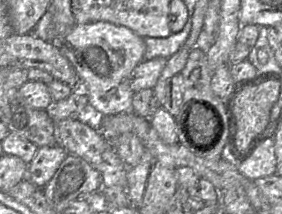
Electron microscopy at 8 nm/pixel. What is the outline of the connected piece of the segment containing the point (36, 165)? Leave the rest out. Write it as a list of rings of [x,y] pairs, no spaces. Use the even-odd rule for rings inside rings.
[[[59,145],[38,148],[33,159],[27,164],[25,180],[37,187],[43,187],[68,155]]]

